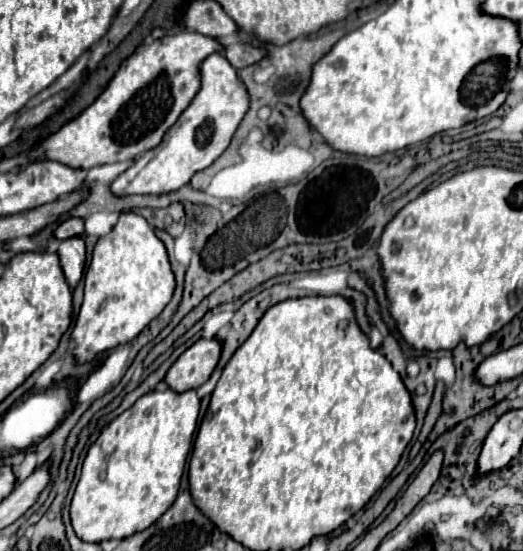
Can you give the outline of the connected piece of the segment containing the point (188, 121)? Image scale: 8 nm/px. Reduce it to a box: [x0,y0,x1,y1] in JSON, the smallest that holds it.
[111,52,249,196]

